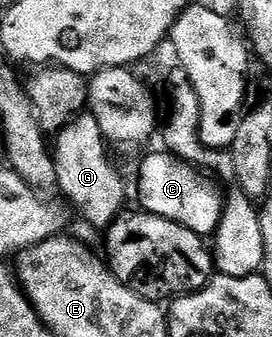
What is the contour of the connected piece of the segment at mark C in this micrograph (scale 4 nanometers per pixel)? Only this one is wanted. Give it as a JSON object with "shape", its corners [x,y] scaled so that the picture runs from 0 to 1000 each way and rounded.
{"shape":[[[614,445],[544,460],[515,493],[507,522],[511,611],[533,632],[640,653],[739,700],[783,697],[827,614],[827,579],[768,519],[702,493]]]}

